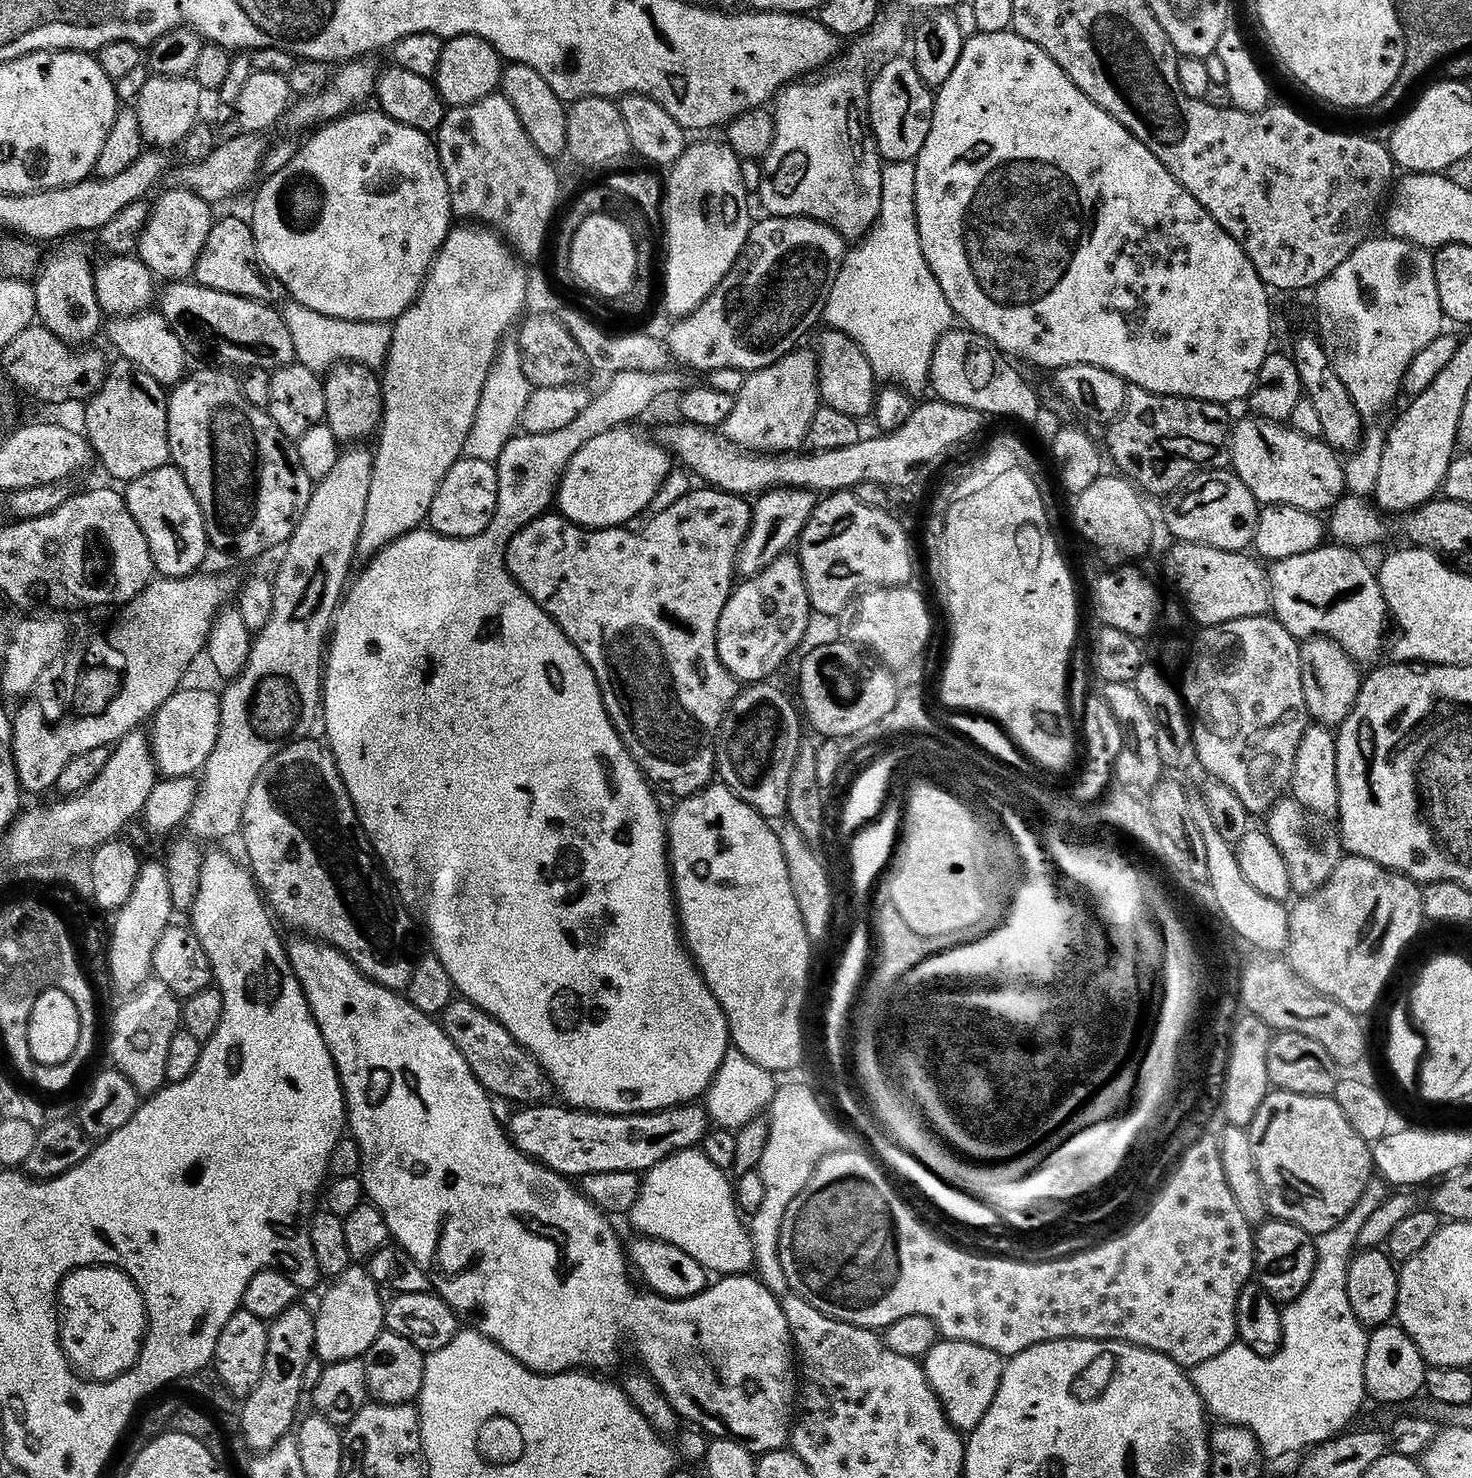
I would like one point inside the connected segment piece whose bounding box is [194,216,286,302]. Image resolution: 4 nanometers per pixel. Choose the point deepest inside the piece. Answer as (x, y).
(230, 262)

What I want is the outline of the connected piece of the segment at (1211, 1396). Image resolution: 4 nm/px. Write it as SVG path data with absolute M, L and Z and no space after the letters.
M1302 1294L1291 1301L1282 1313L1284 1341L1276 1356L1256 1360L1258 1354L1252 1356L1254 1350L1237 1342L1190 1372L1192 1385L1204 1399L1209 1413L1227 1425L1249 1428L1268 1458L1303 1453L1347 1433L1350 1428L1348 1423L1359 1414L1366 1401L1364 1379L1370 1332L1355 1316L1350 1298L1344 1300L1344 1296L1340 1296L1340 1300L1312 1300L1312 1296Z

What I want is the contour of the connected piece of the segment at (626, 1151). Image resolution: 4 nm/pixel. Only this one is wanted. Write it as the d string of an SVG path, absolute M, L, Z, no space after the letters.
M562 1104L546 1105L525 1107L528 1109L508 1122L508 1132L520 1151L569 1178L596 1173L647 1173L666 1157L699 1147L710 1131L709 1113L700 1104L622 1116L583 1112Z

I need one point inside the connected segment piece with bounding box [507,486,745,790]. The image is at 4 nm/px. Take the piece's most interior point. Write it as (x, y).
(643, 608)

